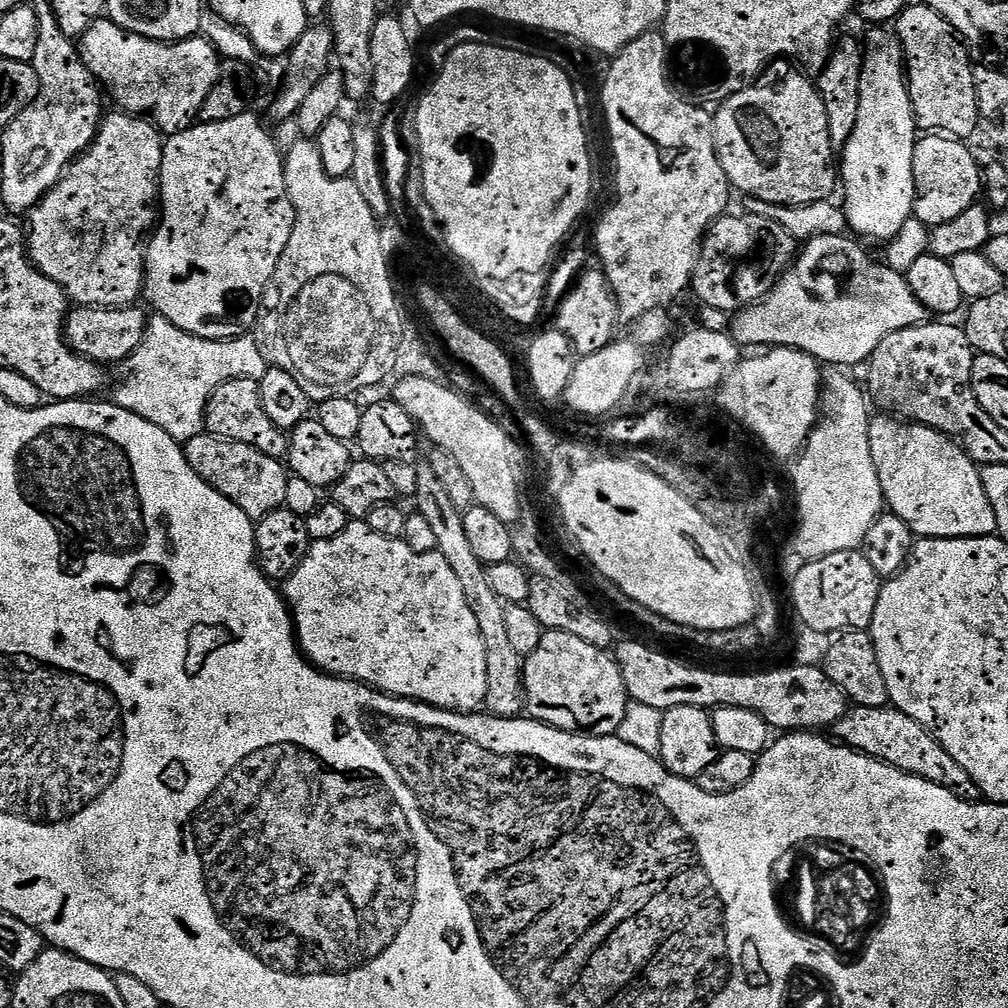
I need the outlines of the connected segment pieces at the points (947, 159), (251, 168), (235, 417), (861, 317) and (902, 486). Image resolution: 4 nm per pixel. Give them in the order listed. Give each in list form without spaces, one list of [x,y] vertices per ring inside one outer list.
[[[924,134],[916,141],[914,150],[914,182],[916,183],[916,211],[918,219],[929,229],[953,222],[977,203],[982,192],[982,168],[972,157],[967,143],[947,134]]]
[[[249,110],[233,120],[205,124],[197,122],[192,127],[173,132],[164,141],[164,157],[160,171],[160,204],[162,211],[158,216],[158,227],[150,240],[150,251],[146,256],[144,269],[143,299],[149,300],[156,307],[159,315],[166,317],[178,330],[186,330],[186,334],[194,334],[207,340],[235,340],[253,331],[256,319],[260,316],[260,303],[264,300],[264,291],[268,284],[273,283],[276,267],[290,242],[290,234],[296,225],[296,211],[288,193],[288,183],[284,173],[285,153],[276,145],[274,137],[268,133],[268,128],[255,116],[255,111]]]
[[[231,380],[218,386],[204,411],[204,427],[209,436],[221,436],[224,440],[237,440],[246,446],[254,446],[254,450],[262,450],[262,454],[270,454],[270,458],[275,460],[287,457],[289,433],[276,426],[266,414],[257,381]]]
[[[847,235],[839,236],[816,236],[812,240],[807,241],[799,249],[798,255],[791,268],[780,277],[776,283],[776,287],[772,289],[772,293],[758,304],[751,305],[737,313],[736,320],[730,327],[730,335],[737,344],[747,346],[749,344],[752,350],[760,350],[765,346],[768,348],[797,348],[799,352],[805,352],[813,356],[815,360],[819,360],[824,366],[844,366],[840,364],[860,364],[863,365],[874,354],[874,350],[878,350],[878,342],[882,342],[882,338],[890,338],[890,334],[894,334],[898,330],[906,330],[913,328],[915,324],[923,324],[926,320],[926,309],[922,302],[918,302],[918,298],[914,298],[914,294],[910,290],[907,279],[895,269],[889,267],[887,263],[872,260],[872,256],[863,248],[855,239],[847,240]]]
[[[887,414],[876,415],[868,422],[870,454],[874,458],[874,470],[878,470],[878,482],[884,491],[884,502],[891,515],[902,518],[902,522],[906,522],[920,538],[959,540],[965,536],[993,535],[996,532],[994,510],[990,506],[990,498],[986,498],[976,461],[970,459],[951,436],[944,435],[936,428],[905,422]]]

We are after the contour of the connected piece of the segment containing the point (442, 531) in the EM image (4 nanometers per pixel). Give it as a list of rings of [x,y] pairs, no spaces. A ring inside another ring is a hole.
[[[431,463],[416,464],[418,474],[418,490],[414,497],[415,511],[422,514],[422,518],[430,521],[434,535],[438,537],[436,551],[446,562],[450,562],[450,570],[458,577],[462,585],[462,594],[466,594],[466,602],[470,602],[470,610],[474,610],[474,618],[478,622],[478,631],[482,633],[482,646],[486,646],[486,698],[484,708],[493,716],[501,716],[507,720],[519,717],[525,711],[524,698],[524,662],[525,657],[514,650],[510,643],[508,627],[506,626],[506,610],[508,604],[494,592],[490,586],[488,569],[474,555],[464,525],[464,512],[450,498],[446,486],[442,486],[442,478],[432,469]]]

